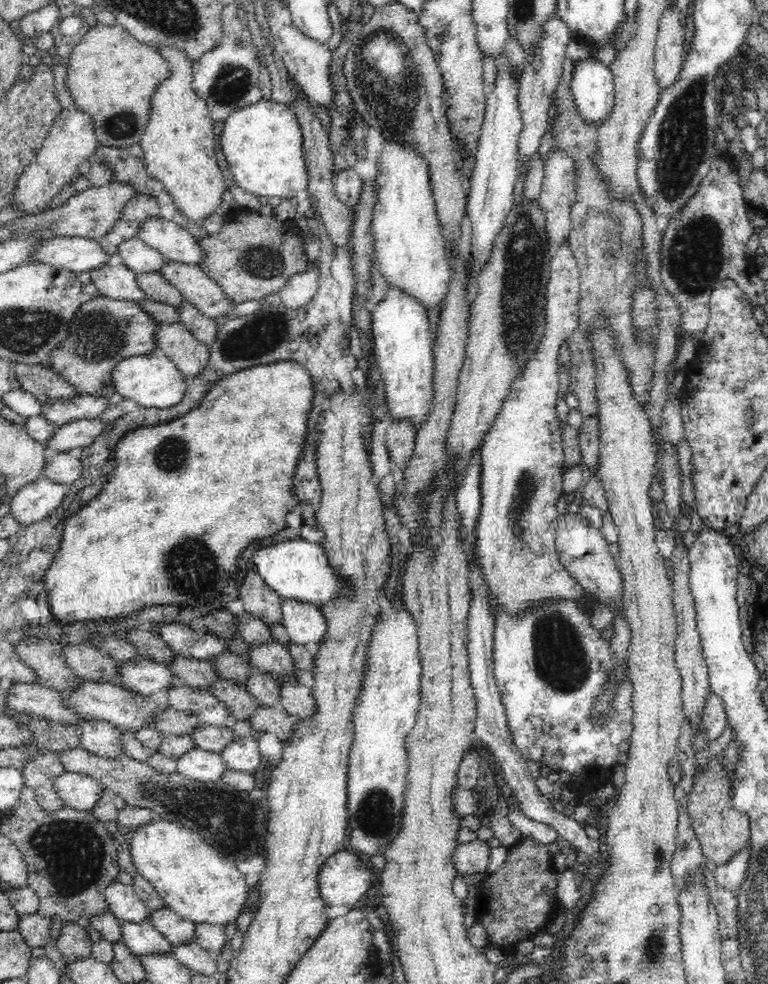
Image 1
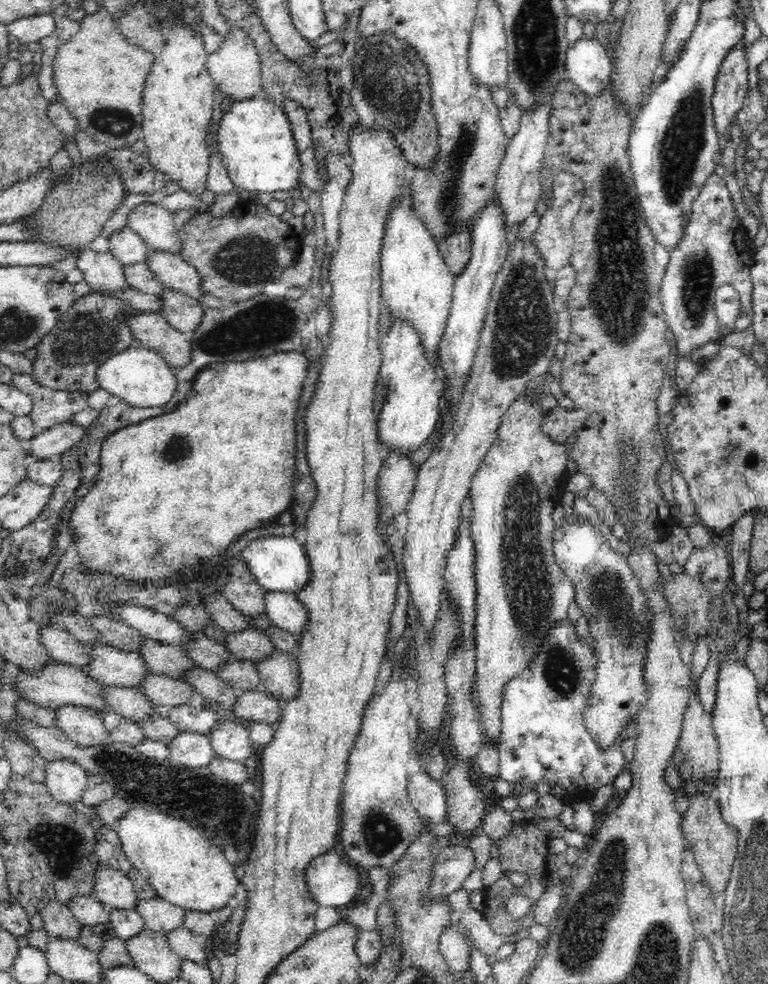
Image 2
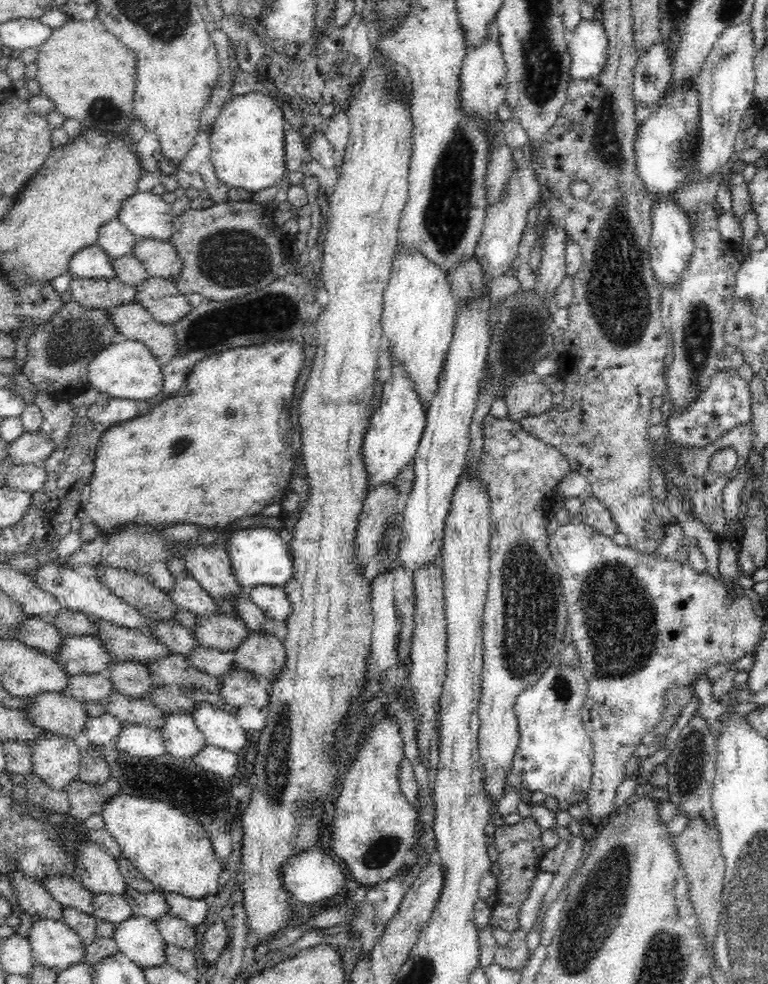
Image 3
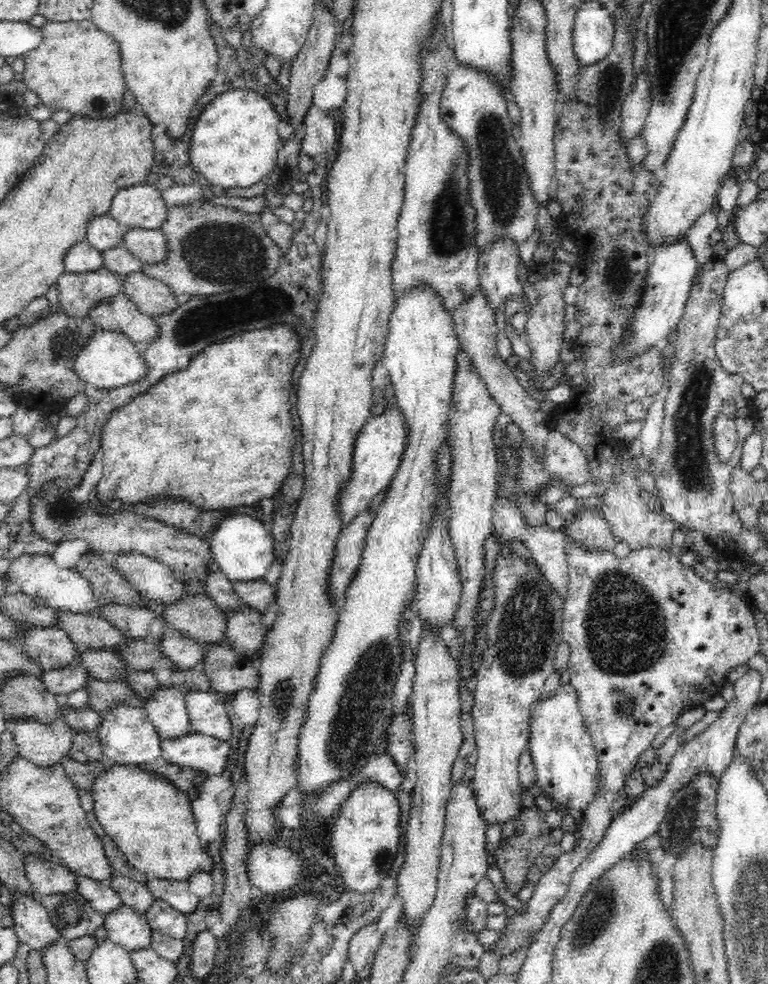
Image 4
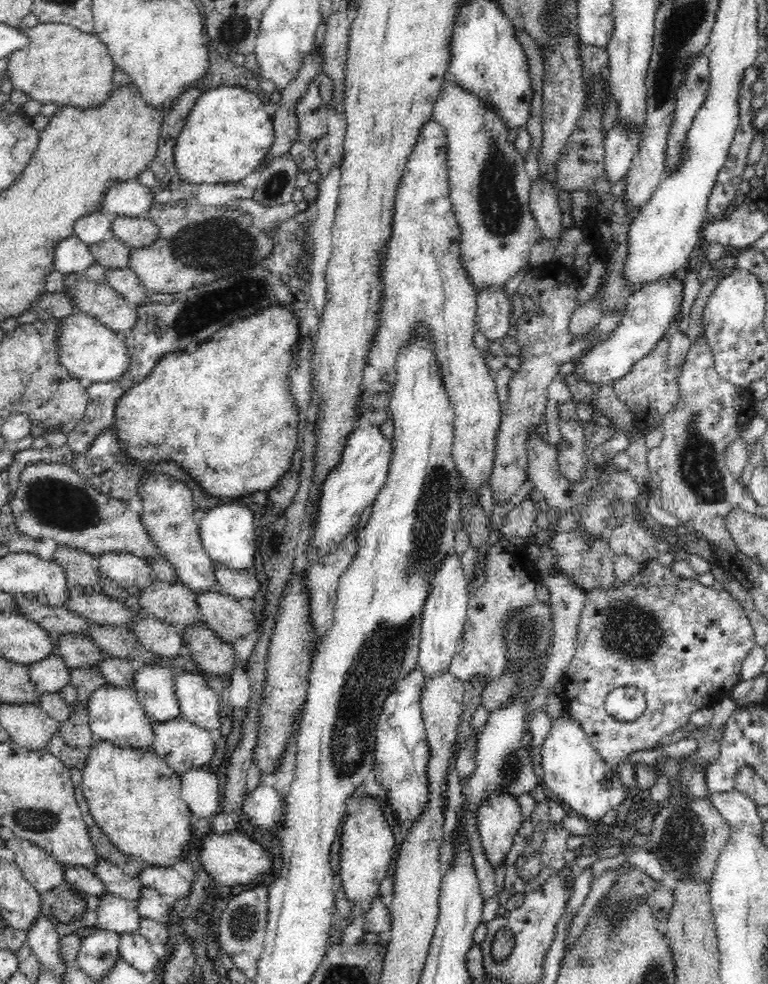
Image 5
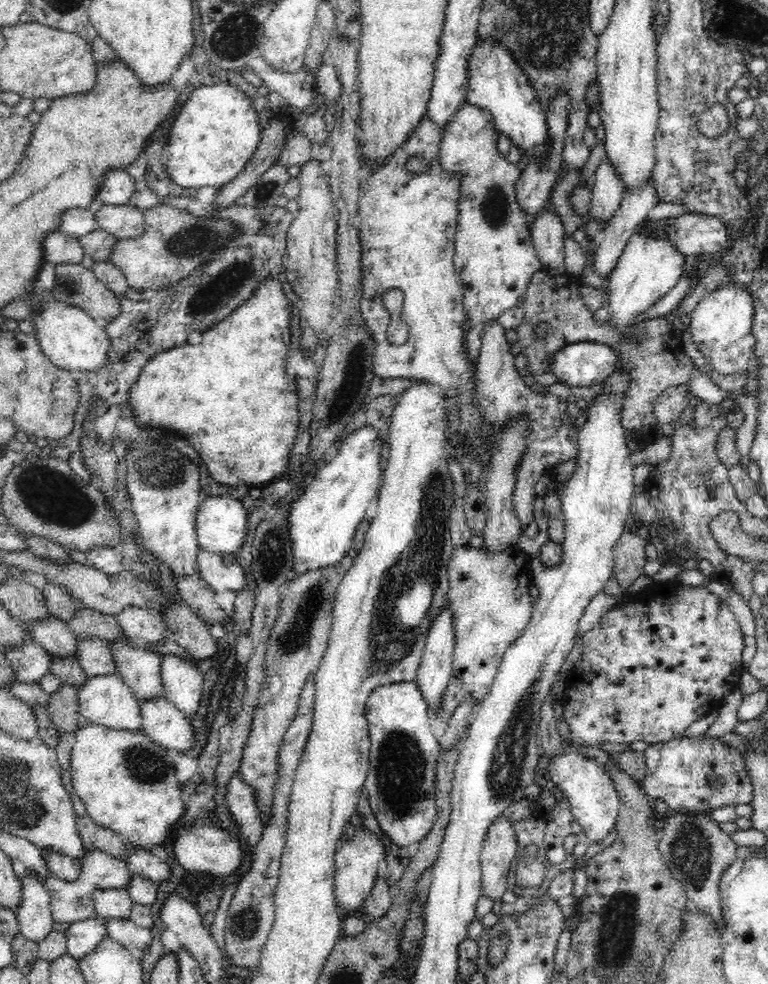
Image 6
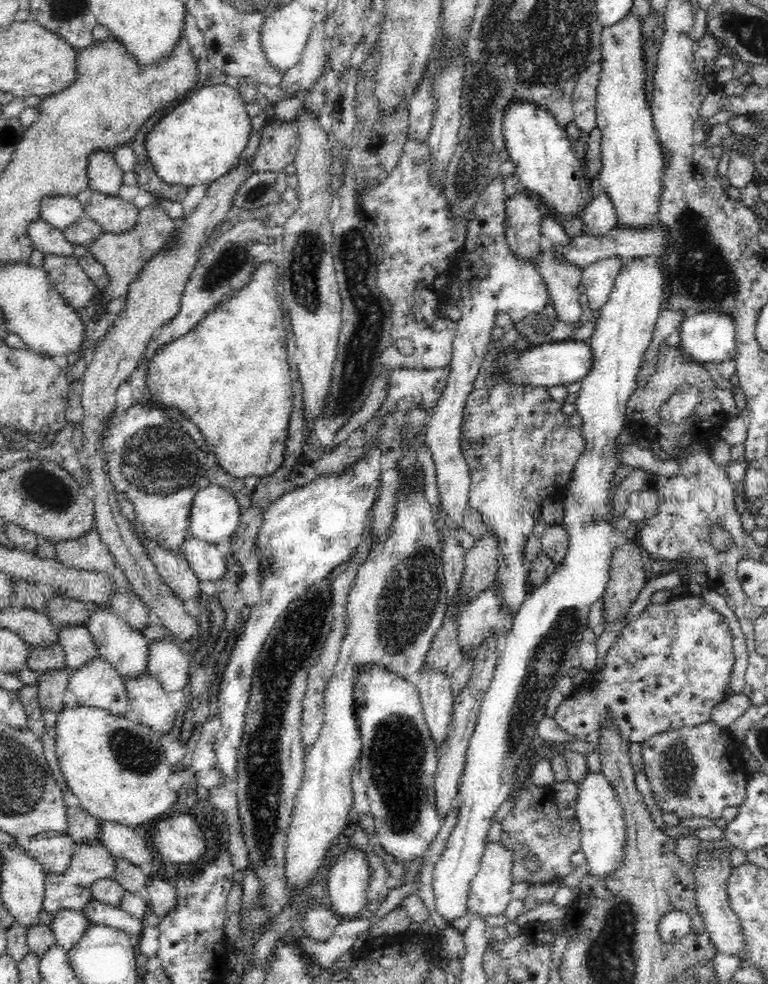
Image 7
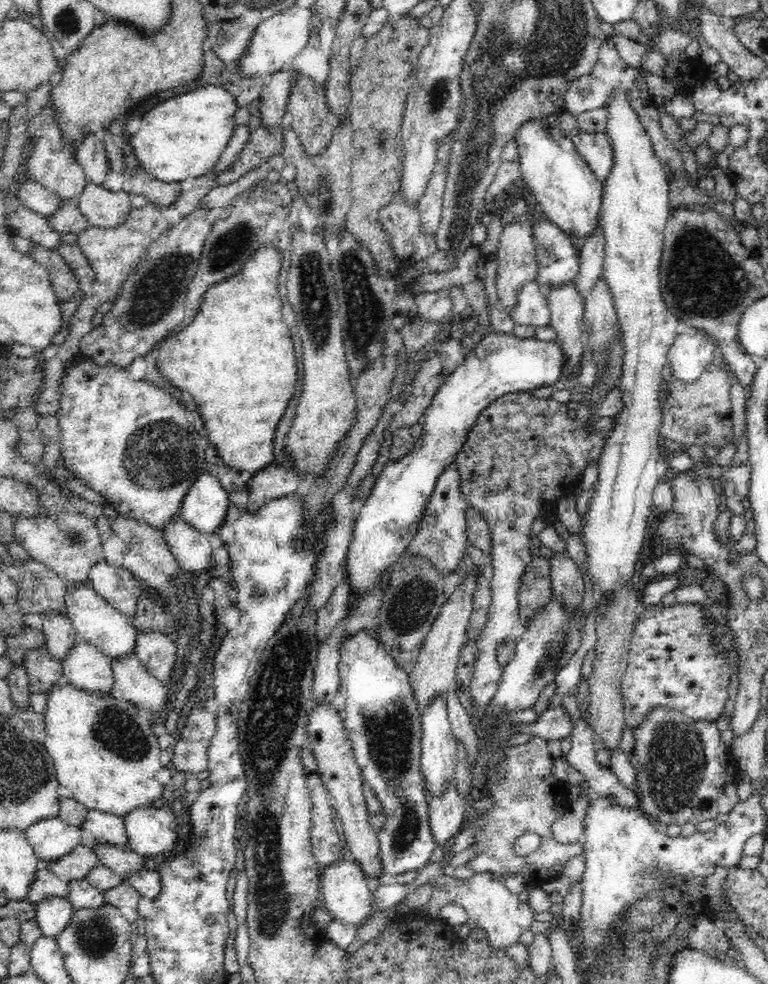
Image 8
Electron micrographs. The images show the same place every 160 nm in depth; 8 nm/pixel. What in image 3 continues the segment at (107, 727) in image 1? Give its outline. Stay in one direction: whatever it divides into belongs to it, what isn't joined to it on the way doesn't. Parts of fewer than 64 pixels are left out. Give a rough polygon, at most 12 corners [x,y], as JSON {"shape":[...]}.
{"shape":[[63,693],[27,700],[23,712],[46,732],[74,741],[88,711]]}

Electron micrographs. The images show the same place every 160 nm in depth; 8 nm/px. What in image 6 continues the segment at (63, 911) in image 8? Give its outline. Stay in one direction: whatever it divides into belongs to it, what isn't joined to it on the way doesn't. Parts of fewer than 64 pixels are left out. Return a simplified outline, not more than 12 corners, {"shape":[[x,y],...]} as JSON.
{"shape":[[96,916],[71,922],[67,953],[86,958],[108,936]]}

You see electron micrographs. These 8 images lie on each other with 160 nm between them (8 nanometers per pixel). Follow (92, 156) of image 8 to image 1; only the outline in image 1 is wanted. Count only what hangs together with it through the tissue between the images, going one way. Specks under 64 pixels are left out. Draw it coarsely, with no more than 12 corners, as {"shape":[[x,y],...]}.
{"shape":[[148,217],[137,236],[169,262],[199,266],[201,244],[186,225]]}

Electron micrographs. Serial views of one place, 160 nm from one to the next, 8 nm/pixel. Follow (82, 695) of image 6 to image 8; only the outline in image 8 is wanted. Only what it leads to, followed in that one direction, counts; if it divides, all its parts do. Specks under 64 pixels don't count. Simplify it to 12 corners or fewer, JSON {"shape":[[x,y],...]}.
{"shape":[[74,641],[61,660],[61,683],[113,696],[110,657]]}

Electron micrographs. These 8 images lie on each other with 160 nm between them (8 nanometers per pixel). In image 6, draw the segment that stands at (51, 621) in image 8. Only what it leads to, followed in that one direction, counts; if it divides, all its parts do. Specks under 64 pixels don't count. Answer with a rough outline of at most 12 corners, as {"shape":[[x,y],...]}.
{"shape":[[78,639],[74,658],[88,677],[116,674],[102,639]]}

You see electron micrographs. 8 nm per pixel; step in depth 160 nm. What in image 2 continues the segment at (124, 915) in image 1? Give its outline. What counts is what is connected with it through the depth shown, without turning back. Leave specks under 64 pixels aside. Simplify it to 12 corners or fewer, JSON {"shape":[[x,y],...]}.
{"shape":[[110,864],[92,896],[112,909],[136,909],[132,882]]}

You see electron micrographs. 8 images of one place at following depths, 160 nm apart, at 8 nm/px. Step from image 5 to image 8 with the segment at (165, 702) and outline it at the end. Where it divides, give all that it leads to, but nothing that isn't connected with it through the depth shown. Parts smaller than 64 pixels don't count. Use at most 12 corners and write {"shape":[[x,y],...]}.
{"shape":[[87,581],[68,583],[78,641],[122,660],[137,646],[132,616]]}

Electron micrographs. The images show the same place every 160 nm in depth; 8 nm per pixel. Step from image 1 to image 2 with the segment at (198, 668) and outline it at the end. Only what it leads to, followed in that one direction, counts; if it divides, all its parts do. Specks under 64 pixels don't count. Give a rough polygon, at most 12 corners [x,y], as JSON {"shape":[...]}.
{"shape":[[151,638],[138,653],[150,673],[181,678],[195,666],[181,647]]}

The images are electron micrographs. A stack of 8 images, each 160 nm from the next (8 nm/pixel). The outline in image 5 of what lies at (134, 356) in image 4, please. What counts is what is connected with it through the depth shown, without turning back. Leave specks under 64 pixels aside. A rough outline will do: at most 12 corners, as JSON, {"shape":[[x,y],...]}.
{"shape":[[77,310],[61,322],[58,357],[87,384],[129,370],[124,336]]}

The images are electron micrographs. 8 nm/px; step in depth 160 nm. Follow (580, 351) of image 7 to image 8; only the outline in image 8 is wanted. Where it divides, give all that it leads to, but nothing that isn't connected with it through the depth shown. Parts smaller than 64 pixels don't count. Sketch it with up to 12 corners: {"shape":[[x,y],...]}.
{"shape":[[487,330],[414,448],[382,468],[345,562],[352,606],[409,547],[483,407],[550,387],[554,341]]}

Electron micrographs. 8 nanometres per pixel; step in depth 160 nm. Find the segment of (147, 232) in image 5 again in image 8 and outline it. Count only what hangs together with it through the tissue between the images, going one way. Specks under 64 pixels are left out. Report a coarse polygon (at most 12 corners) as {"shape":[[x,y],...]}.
{"shape":[[88,182],[76,203],[89,226],[113,229],[131,197]]}

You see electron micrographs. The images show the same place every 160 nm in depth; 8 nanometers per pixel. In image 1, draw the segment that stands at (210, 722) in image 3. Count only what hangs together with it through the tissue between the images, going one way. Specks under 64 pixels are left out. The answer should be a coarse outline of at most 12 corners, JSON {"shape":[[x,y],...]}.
{"shape":[[237,736],[220,752],[227,769],[254,775],[254,738]]}

